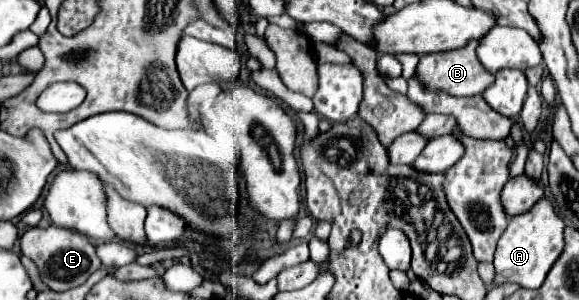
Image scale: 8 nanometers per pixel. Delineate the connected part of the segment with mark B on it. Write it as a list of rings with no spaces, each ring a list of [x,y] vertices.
[[[469,41],[465,47],[453,49],[451,53],[433,53],[431,57],[421,57],[415,73],[419,83],[425,85],[425,89],[443,91],[453,97],[471,97],[483,93],[491,85],[491,81],[495,81],[495,77],[487,73],[483,65],[479,65],[479,59],[475,57],[475,45],[477,41]]]

